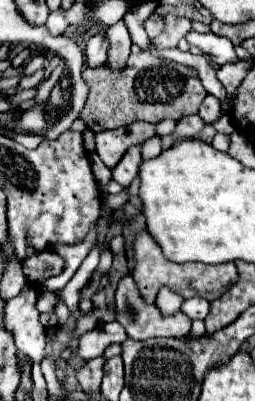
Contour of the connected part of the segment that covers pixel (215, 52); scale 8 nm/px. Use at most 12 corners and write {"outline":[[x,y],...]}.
{"outline":[[212,32],[186,34],[214,66],[238,62],[234,44]]}

